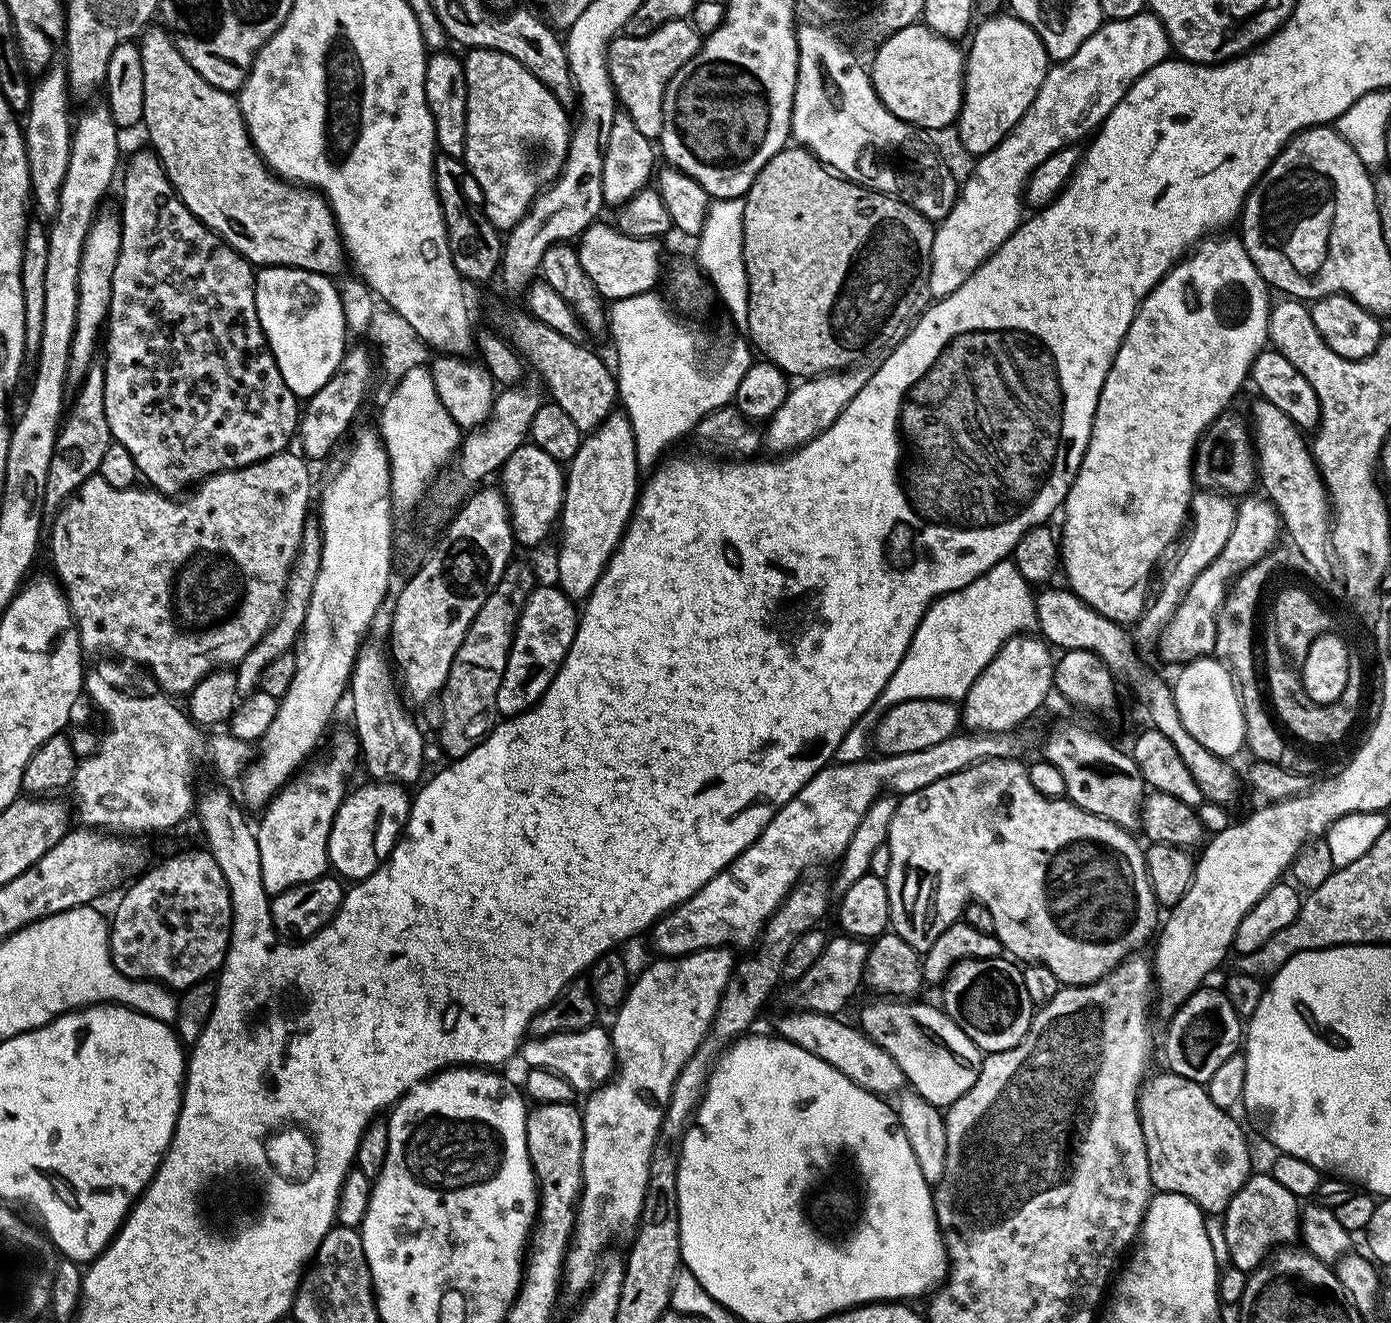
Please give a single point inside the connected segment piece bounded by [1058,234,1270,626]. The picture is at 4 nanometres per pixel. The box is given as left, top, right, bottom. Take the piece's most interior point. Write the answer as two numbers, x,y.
1191,345

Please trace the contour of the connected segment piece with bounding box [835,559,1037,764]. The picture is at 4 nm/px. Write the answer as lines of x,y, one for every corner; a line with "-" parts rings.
1011,559
990,566
990,570
986,570
986,574
974,578
974,582
953,592
947,592
944,596
939,596
924,611
922,622
918,626
918,630
914,630
914,638
910,642
902,662
898,662
898,670
894,670
894,674
890,674
890,682
886,682
882,694
872,703
872,709
857,724
850,726
846,738
842,738
835,759
841,764
854,764
865,759
870,752
870,733
875,729
877,720
898,702
910,702
911,700
963,701
970,686
974,686
974,678
978,678
978,674
982,674
982,670
986,670
986,666
994,658
994,654
998,654
998,650
1002,650
1004,643
1015,636
1031,633
1036,627
1036,597
1033,589
1026,582
1026,578
1022,578
1022,574
1018,574
1018,566
1013,564

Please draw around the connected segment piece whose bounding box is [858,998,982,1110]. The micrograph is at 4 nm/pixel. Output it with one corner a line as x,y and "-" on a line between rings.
908,998
875,999
861,1010
859,1027
902,1066
902,1074
911,1091
941,1110
962,1098
962,1094
974,1086
982,1059
980,1048
968,1037
966,1030
959,1028
943,1007
912,1004
916,1002

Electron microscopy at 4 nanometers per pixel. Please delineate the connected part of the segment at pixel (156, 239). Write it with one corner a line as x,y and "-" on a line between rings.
150,148
134,153
126,164
127,160
122,168
124,201
118,207
120,253
106,321
108,357
102,361
106,422
113,440
130,450
141,477
156,491
175,497
207,476
245,468
285,451
297,435
302,412
298,398
282,382
258,322
253,265
190,214

